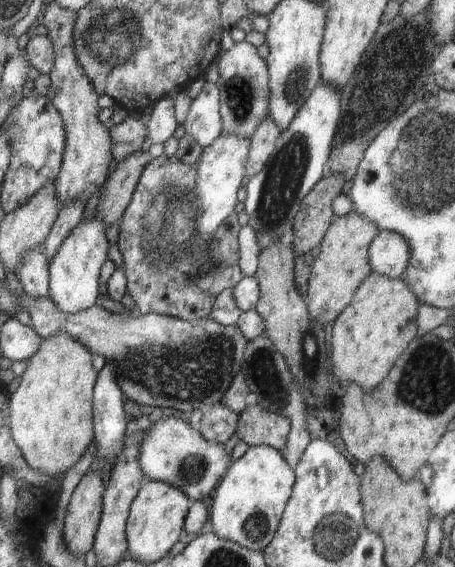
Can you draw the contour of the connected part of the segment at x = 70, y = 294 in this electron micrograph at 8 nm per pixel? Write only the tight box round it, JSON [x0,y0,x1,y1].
[48,212,109,314]

